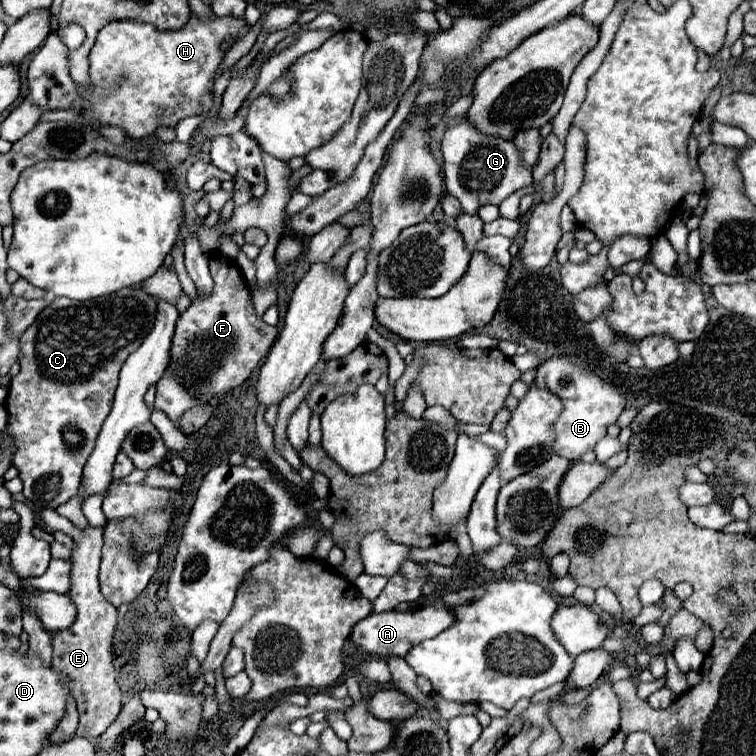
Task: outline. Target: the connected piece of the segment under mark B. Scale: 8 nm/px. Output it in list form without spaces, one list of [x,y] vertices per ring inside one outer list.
[[[553,356],[537,368],[535,386],[543,388],[561,398],[565,410],[555,422],[555,454],[571,462],[579,460],[585,452],[593,450],[595,444],[605,436],[605,428],[617,422],[619,414],[625,408],[625,396],[615,390],[611,382],[591,372],[579,362],[571,362],[567,356]]]

